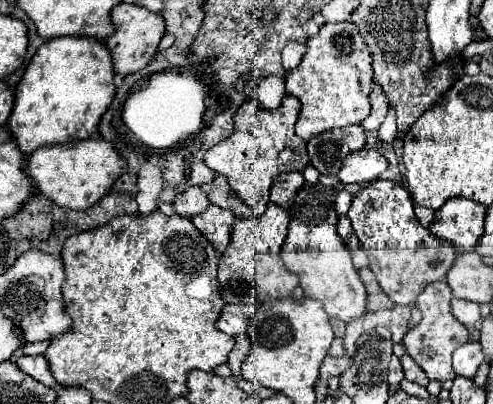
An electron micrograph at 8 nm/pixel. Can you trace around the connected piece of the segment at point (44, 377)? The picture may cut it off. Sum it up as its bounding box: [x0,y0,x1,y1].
[16,355,56,387]

